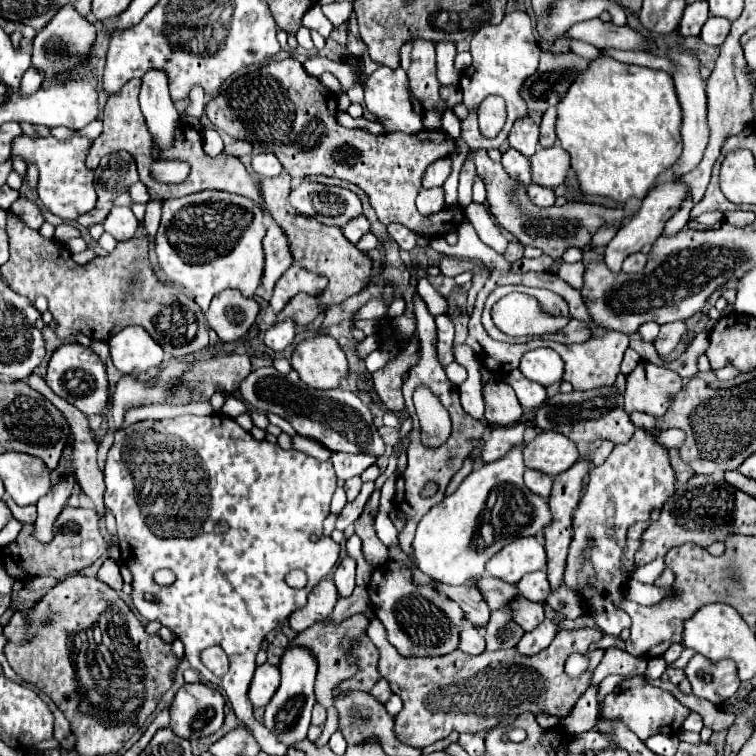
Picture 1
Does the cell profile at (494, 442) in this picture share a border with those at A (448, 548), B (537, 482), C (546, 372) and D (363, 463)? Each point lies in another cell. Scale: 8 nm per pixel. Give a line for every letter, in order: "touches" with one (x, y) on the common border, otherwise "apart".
A: touches (504, 454)
B: apart
C: apart
D: apart

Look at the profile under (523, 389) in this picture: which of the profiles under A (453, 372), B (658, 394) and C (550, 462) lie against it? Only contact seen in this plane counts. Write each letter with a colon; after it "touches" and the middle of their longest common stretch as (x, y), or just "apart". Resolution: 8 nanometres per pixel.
A: apart
B: apart
C: apart

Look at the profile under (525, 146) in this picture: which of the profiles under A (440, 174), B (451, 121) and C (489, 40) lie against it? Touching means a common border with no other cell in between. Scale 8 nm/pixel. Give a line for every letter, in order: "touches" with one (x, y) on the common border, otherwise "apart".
A: apart
B: apart
C: touches (513, 123)

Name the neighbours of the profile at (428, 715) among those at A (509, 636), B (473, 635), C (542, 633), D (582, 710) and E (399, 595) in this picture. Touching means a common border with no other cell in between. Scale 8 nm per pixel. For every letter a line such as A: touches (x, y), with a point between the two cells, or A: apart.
A: touches (499, 649)
B: touches (470, 654)
C: touches (538, 652)
D: touches (575, 703)
E: touches (404, 654)

